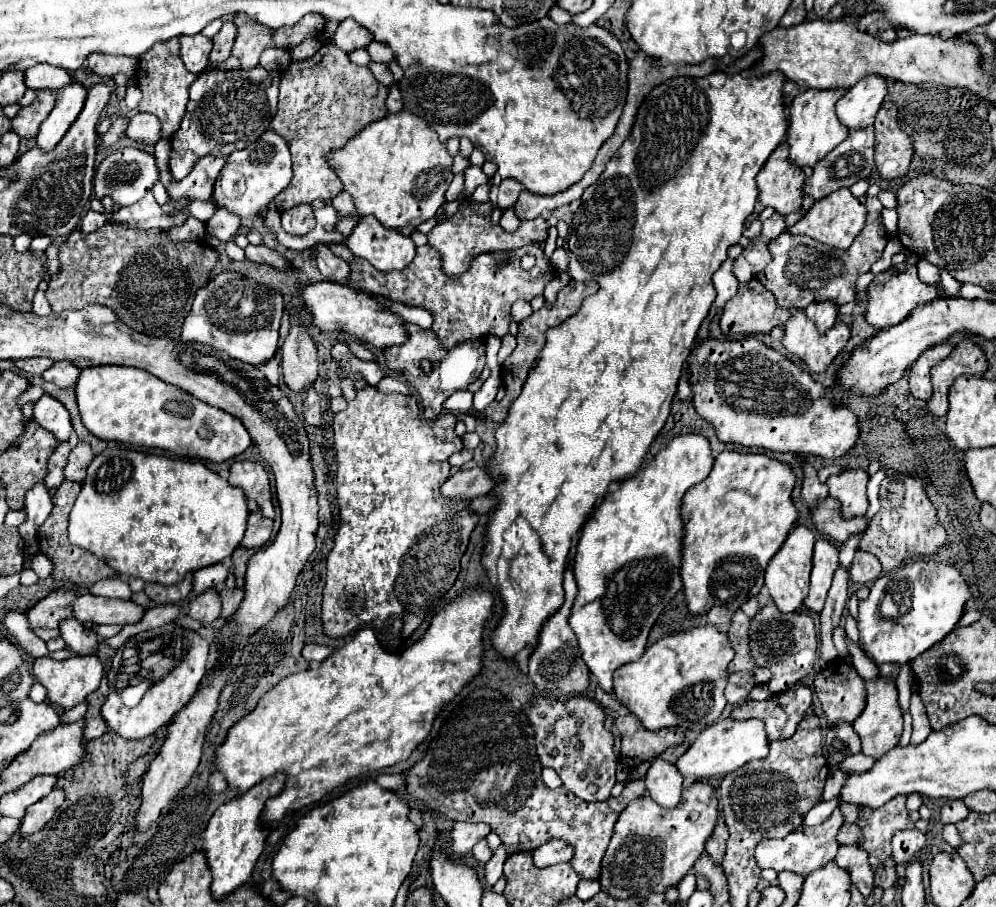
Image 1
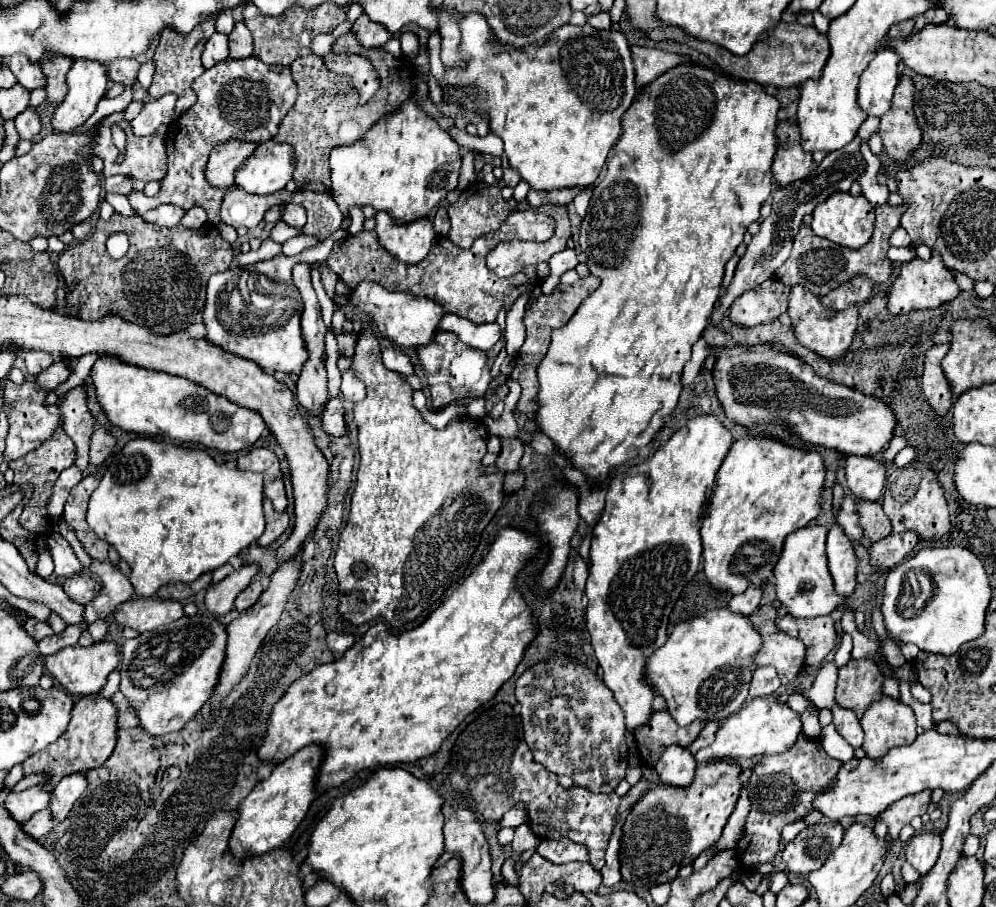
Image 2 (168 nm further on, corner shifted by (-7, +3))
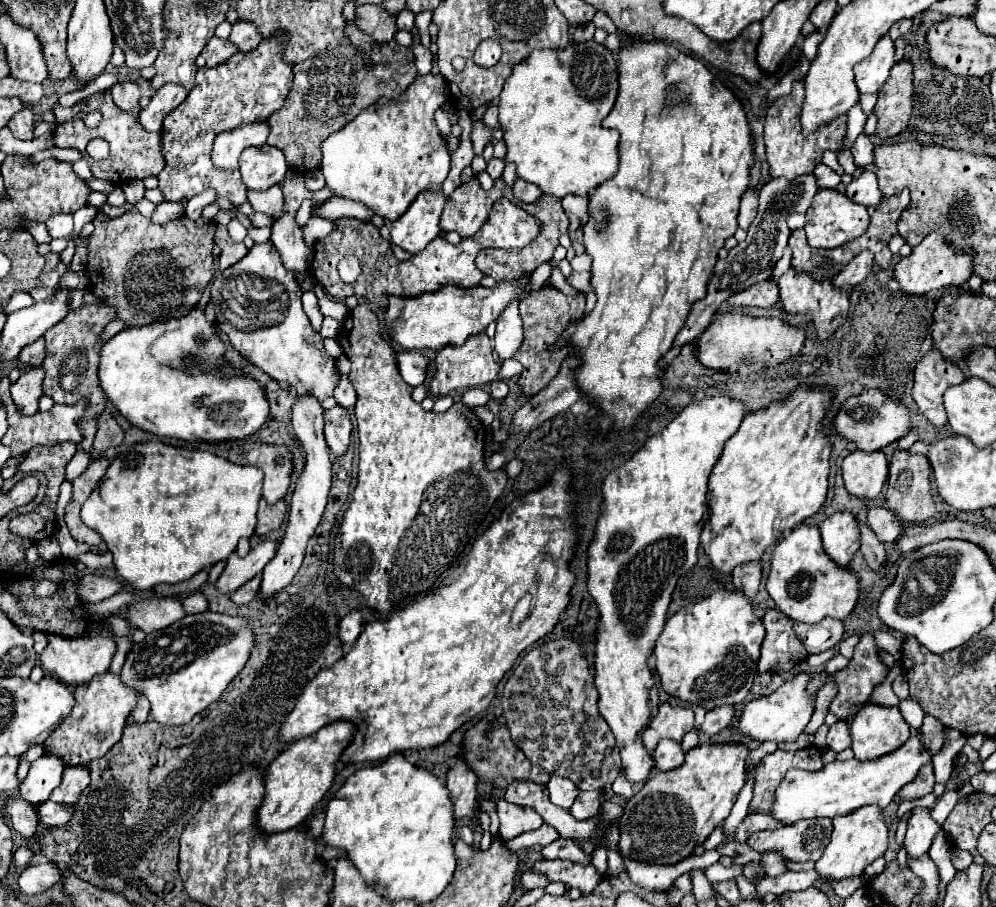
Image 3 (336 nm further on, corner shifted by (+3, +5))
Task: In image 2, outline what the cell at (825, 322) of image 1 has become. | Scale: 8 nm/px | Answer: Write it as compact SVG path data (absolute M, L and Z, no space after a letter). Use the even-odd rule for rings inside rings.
M857 278L855 282L845 282L843 286L837 286L831 290L831 294L821 298L821 304L829 310L841 312L849 306L859 306L871 296L871 282L865 278Z

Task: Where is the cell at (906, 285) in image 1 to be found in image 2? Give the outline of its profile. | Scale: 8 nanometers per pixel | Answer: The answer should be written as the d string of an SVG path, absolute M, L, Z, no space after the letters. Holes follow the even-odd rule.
M933 252L929 262L923 262L919 258L905 262L899 270L899 276L893 280L891 290L889 290L889 302L887 302L887 310L895 316L899 314L909 314L913 310L931 310L941 306L943 302L953 300L959 294L959 286L953 280L953 274L947 266L943 266L943 260L939 258L939 254Z

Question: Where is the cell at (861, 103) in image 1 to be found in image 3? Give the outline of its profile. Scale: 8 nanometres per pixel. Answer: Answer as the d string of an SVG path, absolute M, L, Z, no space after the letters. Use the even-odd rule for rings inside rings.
M885 34L873 48L871 56L855 64L855 82L859 86L859 92L861 94L879 92L893 64L895 64L895 44Z

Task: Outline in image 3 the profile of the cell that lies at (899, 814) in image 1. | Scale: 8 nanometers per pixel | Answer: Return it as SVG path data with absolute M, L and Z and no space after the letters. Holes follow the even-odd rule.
M925 764L921 768L921 772L917 774L917 778L913 782L909 782L899 794L903 800L915 800L915 798L923 798L927 796L935 786L935 774L933 774L933 764Z

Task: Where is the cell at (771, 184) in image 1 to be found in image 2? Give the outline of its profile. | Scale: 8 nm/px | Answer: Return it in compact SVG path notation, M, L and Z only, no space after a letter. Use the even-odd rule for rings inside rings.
M779 122L777 138L779 138L781 144L777 148L771 172L775 176L775 182L781 188L785 188L791 182L807 178L809 172L813 170L813 160L811 160L811 154L801 150L797 124Z

